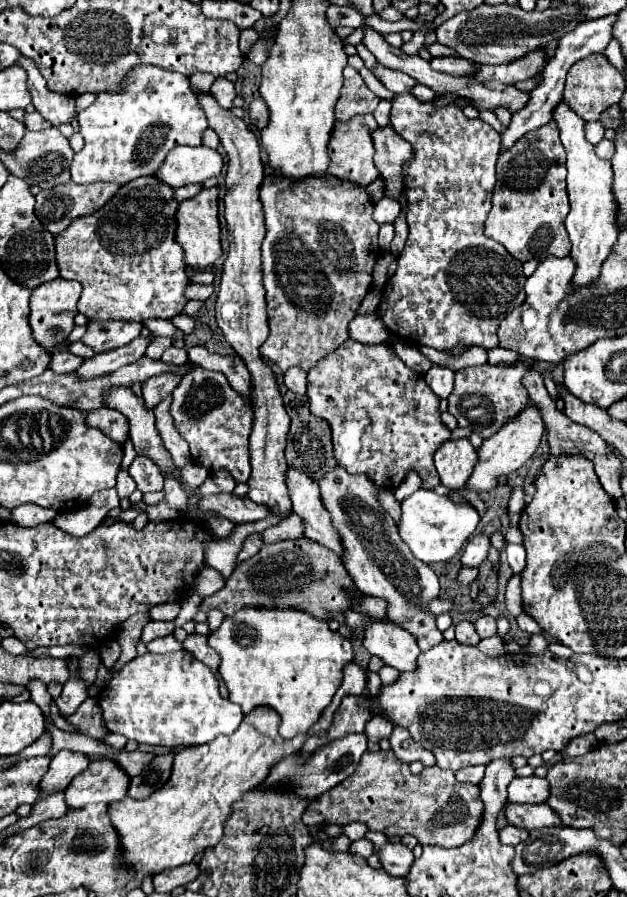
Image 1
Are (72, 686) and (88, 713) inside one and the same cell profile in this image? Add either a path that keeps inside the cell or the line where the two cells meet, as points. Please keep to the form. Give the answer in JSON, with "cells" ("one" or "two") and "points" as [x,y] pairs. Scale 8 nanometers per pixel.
{"cells":"two","points":[[65,716],[73,715],[81,707],[81,704],[83,704],[83,702],[87,700],[88,697]]}

